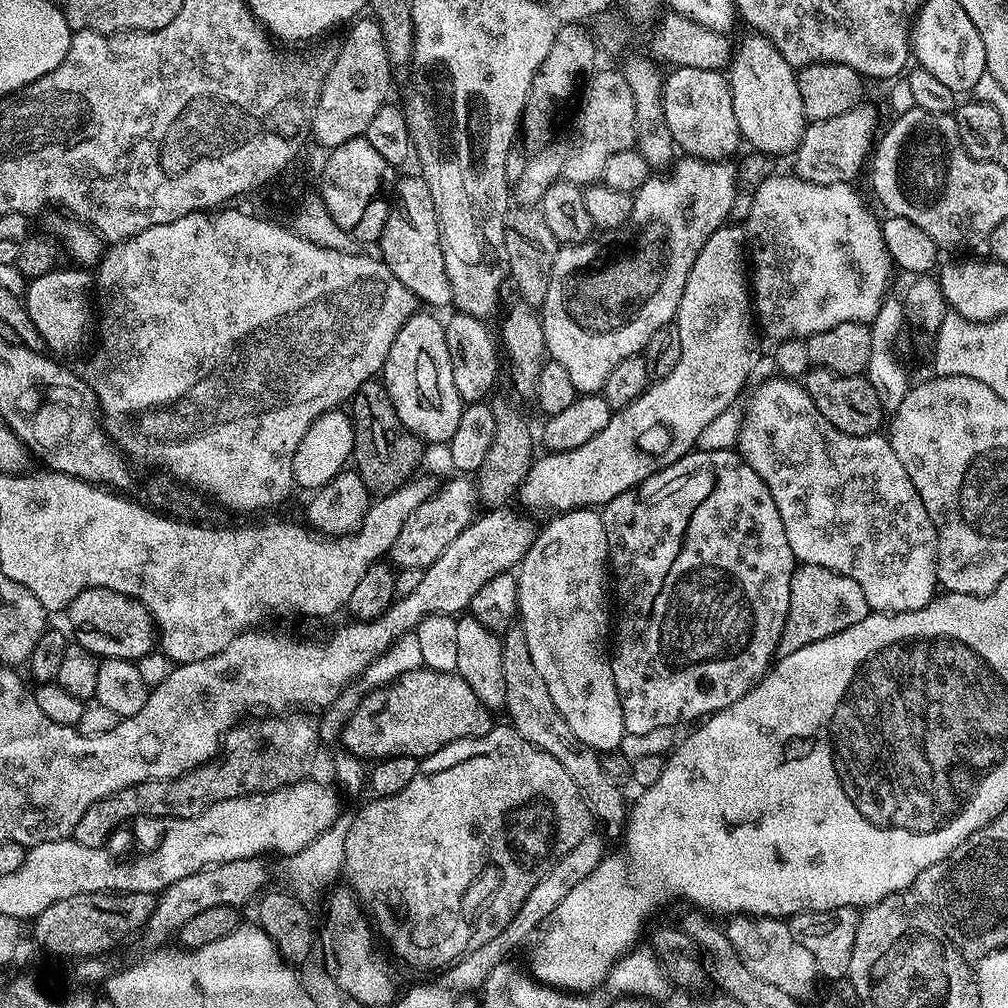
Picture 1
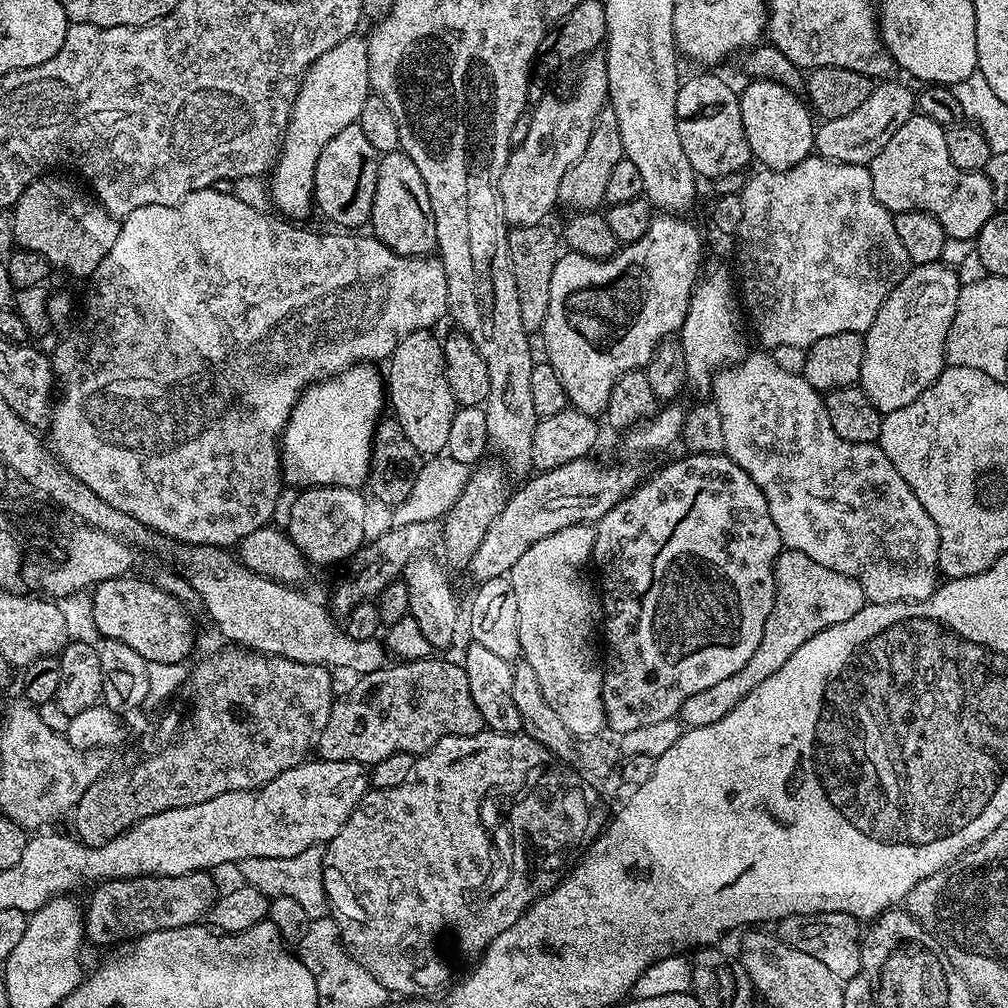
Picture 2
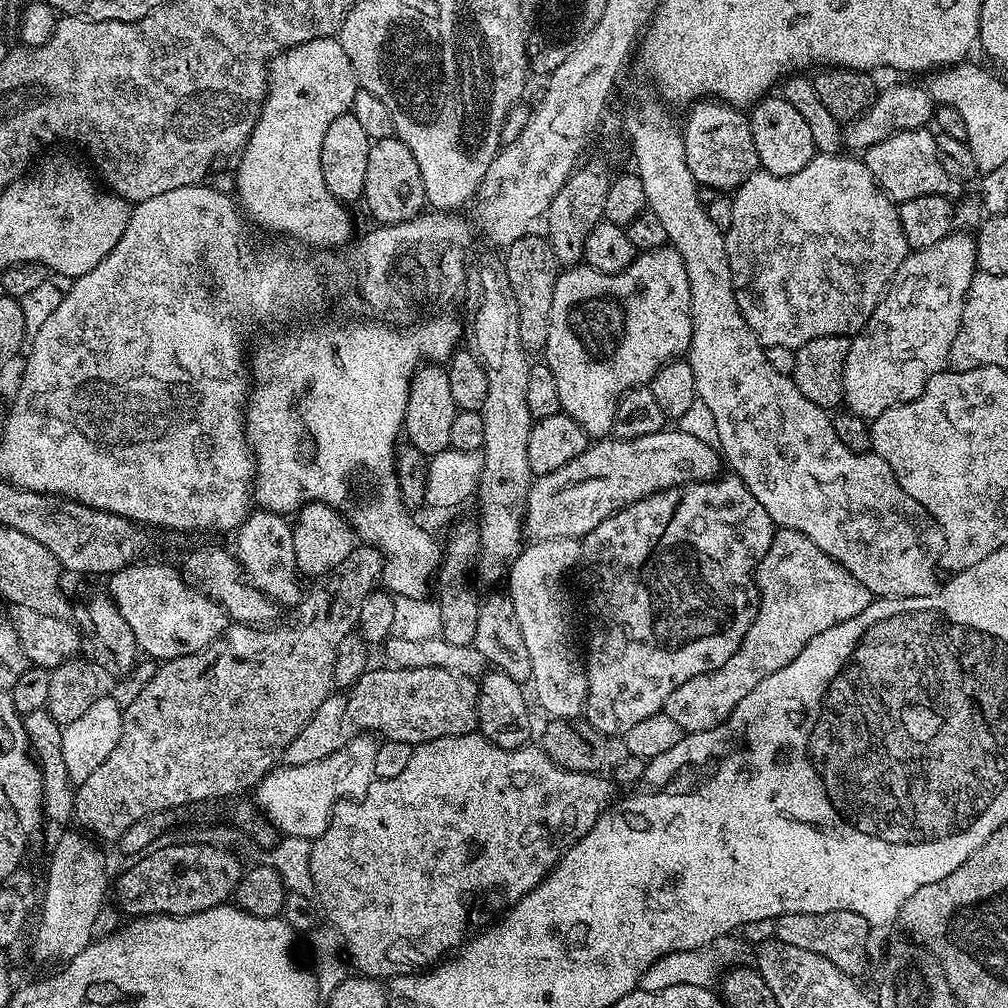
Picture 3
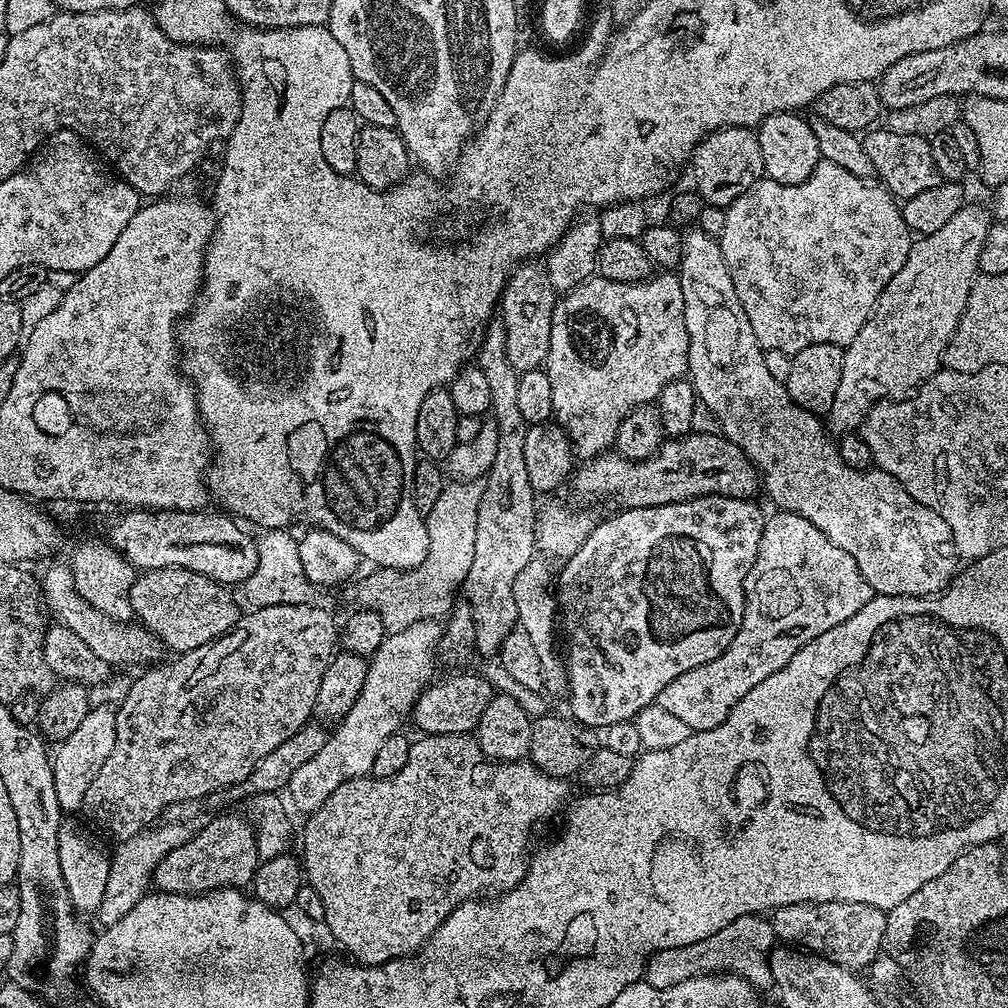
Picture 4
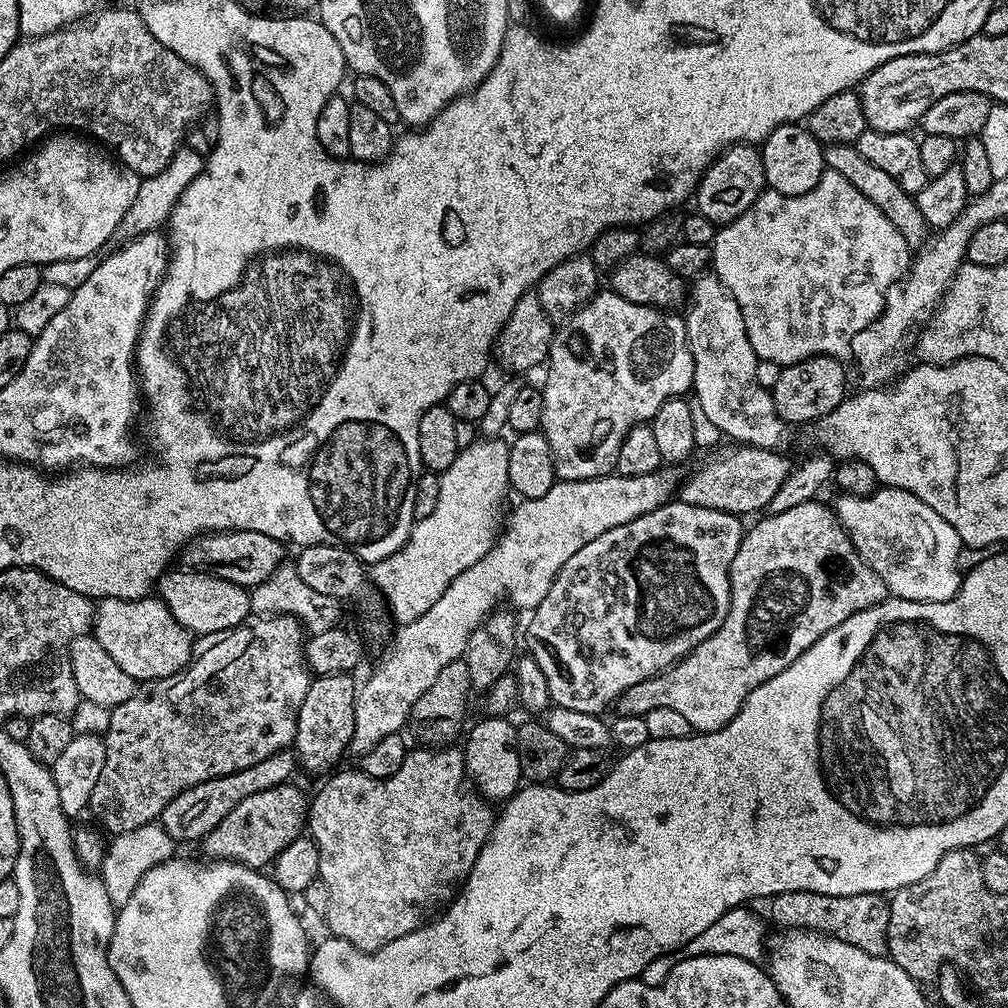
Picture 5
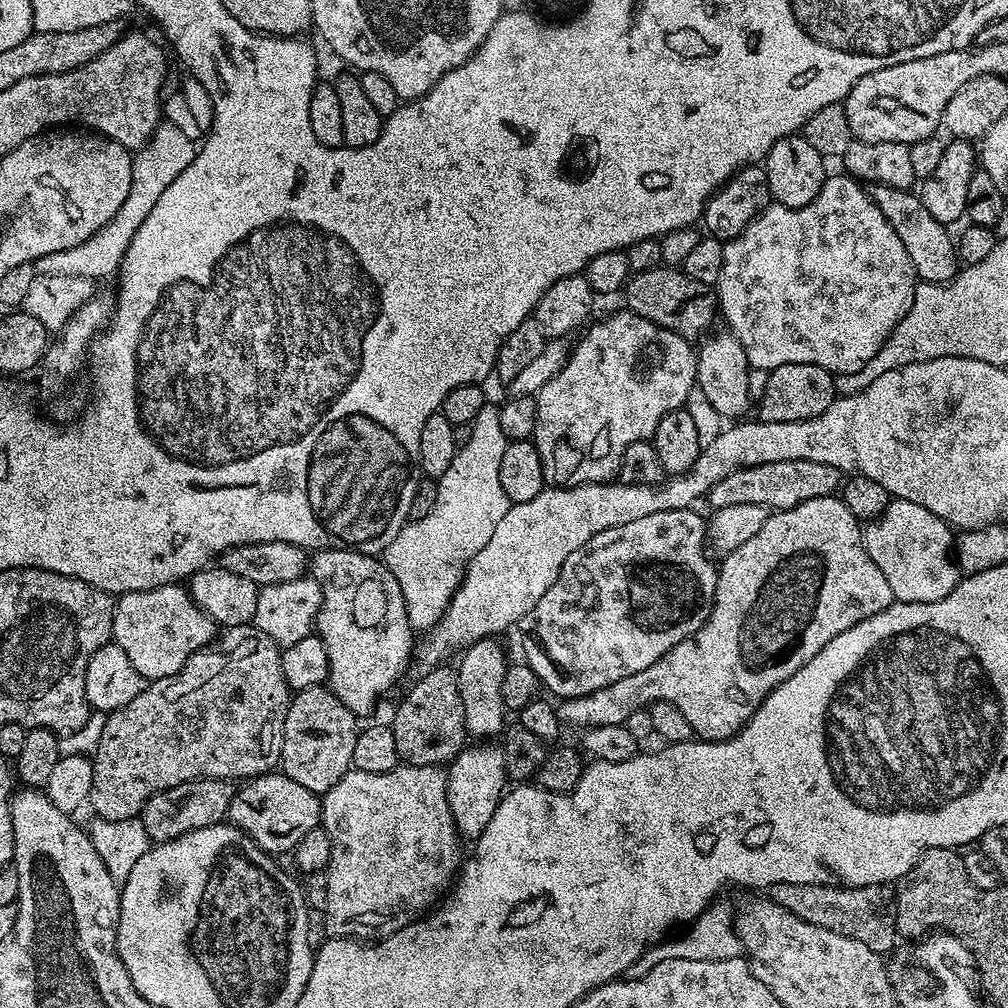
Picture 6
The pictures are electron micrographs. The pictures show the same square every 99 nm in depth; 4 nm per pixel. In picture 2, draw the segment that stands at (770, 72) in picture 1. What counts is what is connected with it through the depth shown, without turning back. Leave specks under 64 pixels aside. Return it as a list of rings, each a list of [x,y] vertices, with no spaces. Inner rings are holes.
[[[749,79],[747,83],[744,89],[739,89],[738,95],[742,126],[746,130],[746,142],[755,163],[770,170],[790,170],[798,166],[798,162],[813,155],[814,116],[809,105],[785,84],[753,79]]]

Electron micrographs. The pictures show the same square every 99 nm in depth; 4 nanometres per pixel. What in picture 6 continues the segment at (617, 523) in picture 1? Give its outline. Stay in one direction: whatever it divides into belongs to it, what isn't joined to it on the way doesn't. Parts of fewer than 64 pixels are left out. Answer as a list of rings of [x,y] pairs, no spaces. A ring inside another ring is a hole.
[[[683,508],[682,510],[666,510],[658,514],[650,514],[647,518],[638,518],[634,522],[626,522],[626,526],[614,526],[614,530],[602,530],[602,534],[594,534],[586,546],[574,550],[570,558],[560,567],[558,578],[554,578],[554,586],[538,598],[538,606],[530,610],[520,620],[518,633],[520,632],[520,648],[524,651],[523,663],[529,664],[534,670],[534,674],[540,679],[541,685],[545,689],[549,688],[553,692],[551,695],[556,698],[569,700],[578,698],[582,694],[590,694],[594,690],[602,690],[622,678],[630,678],[630,674],[638,674],[638,670],[646,670],[646,666],[654,666],[662,654],[669,652],[678,642],[690,638],[708,620],[708,615],[712,609],[712,603],[716,597],[716,574],[717,565],[712,564],[709,549],[706,541],[709,539],[709,525],[705,517],[700,517],[696,510]]]

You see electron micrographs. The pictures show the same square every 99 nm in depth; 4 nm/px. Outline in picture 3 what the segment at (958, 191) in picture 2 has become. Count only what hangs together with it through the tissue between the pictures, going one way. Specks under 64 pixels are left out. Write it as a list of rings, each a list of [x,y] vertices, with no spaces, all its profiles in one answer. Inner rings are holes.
[[[915,128],[905,132],[895,132],[882,142],[863,149],[864,165],[876,179],[880,189],[887,196],[899,202],[910,198],[922,198],[922,194],[938,194],[951,197],[954,181],[946,170],[942,170],[942,162],[938,162],[938,146],[936,136],[928,128]]]

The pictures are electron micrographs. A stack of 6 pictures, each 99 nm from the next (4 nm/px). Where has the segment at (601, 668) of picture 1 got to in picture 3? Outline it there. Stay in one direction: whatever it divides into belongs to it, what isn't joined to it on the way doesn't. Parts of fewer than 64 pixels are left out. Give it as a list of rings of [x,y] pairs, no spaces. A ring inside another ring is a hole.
[[[558,538],[557,540],[537,540],[529,543],[527,546],[521,547],[518,558],[514,565],[514,576],[516,572],[516,592],[514,591],[514,599],[516,601],[516,613],[518,614],[518,626],[522,626],[522,638],[526,642],[526,646],[530,653],[530,666],[532,667],[532,678],[530,687],[536,691],[536,700],[549,713],[552,718],[562,720],[570,720],[579,717],[584,711],[584,703],[586,702],[586,690],[588,689],[588,670],[586,667],[585,657],[576,649],[576,640],[572,637],[572,616],[568,613],[568,596],[564,593],[564,579],[568,576],[568,571],[572,567],[579,565],[582,560],[582,544],[580,540],[571,540],[570,538]]]

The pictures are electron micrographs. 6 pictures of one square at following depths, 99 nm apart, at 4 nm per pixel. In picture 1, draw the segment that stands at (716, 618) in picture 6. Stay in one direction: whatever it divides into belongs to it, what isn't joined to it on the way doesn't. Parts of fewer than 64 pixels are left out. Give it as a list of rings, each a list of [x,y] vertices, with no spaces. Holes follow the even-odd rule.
[[[800,564],[790,578],[790,608],[780,635],[779,655],[789,656],[810,642],[830,638],[835,632],[854,626],[854,622],[862,622],[868,615],[866,594],[862,594],[862,586],[854,578],[846,578],[826,566]]]

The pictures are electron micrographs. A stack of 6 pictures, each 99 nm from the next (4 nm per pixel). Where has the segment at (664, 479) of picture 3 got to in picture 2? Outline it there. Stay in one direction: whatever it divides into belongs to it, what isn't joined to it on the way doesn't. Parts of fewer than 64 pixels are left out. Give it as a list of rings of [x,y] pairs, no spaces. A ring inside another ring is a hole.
[[[592,459],[566,462],[566,466],[533,475],[521,483],[525,484],[517,492],[515,489],[509,495],[505,509],[494,519],[494,524],[486,531],[482,544],[474,553],[470,565],[473,581],[508,576],[515,569],[518,558],[522,558],[534,542],[542,542],[542,538],[555,534],[557,530],[566,530],[566,526],[595,525],[611,508],[618,506],[618,502],[640,487],[642,475],[634,465],[608,464],[603,468]]]

